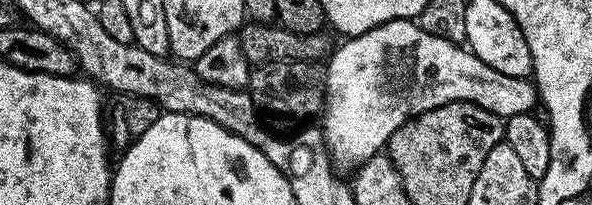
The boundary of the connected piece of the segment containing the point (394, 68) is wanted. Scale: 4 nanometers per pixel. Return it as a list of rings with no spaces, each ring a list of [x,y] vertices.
[[[411,19],[378,25],[342,43],[344,45],[339,50],[336,48],[329,57],[331,65],[329,64],[327,69],[327,104],[321,114],[323,138],[327,141],[331,160],[340,166],[364,165],[370,157],[376,156],[386,146],[393,131],[397,131],[405,122],[433,107],[464,101],[506,119],[513,115],[532,112],[536,108],[534,105],[537,105],[534,80],[493,71],[489,63],[481,63],[481,59],[477,59],[477,55],[473,55],[470,49],[444,37],[425,32]]]

